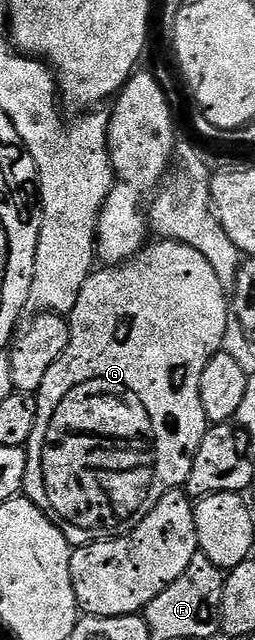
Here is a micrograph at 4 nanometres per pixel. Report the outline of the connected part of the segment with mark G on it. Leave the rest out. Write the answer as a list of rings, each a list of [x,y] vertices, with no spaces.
[[[154,240],[138,251],[133,258],[118,263],[117,266],[106,266],[95,269],[84,280],[78,293],[76,308],[68,315],[70,339],[68,348],[64,348],[64,356],[48,368],[44,376],[44,384],[40,384],[38,407],[36,408],[36,428],[32,428],[32,436],[26,443],[28,468],[24,476],[24,494],[60,528],[60,532],[69,540],[71,547],[88,546],[91,542],[104,542],[111,538],[122,538],[135,530],[156,508],[156,504],[170,490],[185,487],[188,476],[192,472],[192,464],[196,452],[200,448],[200,440],[204,440],[208,423],[204,416],[204,408],[200,404],[200,376],[204,376],[204,368],[208,368],[208,360],[222,350],[224,332],[228,328],[228,320],[232,316],[232,306],[228,301],[228,290],[220,284],[220,276],[216,276],[216,268],[183,242]]]

